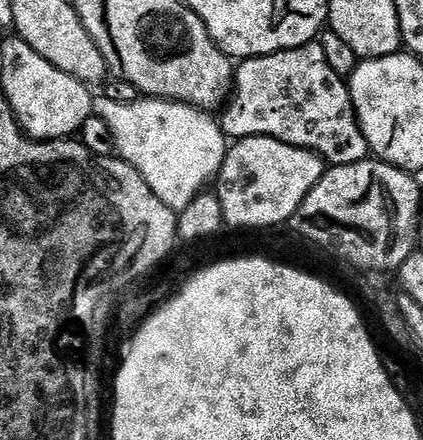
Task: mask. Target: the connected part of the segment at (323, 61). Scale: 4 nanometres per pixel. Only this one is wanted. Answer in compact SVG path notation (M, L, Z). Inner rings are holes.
M319 42L283 50L270 56L253 56L250 60L240 61L233 74L228 104L229 109L219 116L219 123L221 131L234 141L248 136L275 138L284 144L311 150L329 166L354 164L370 159L369 143L357 121L346 77L331 70L327 63L327 54L323 54L323 46Z

